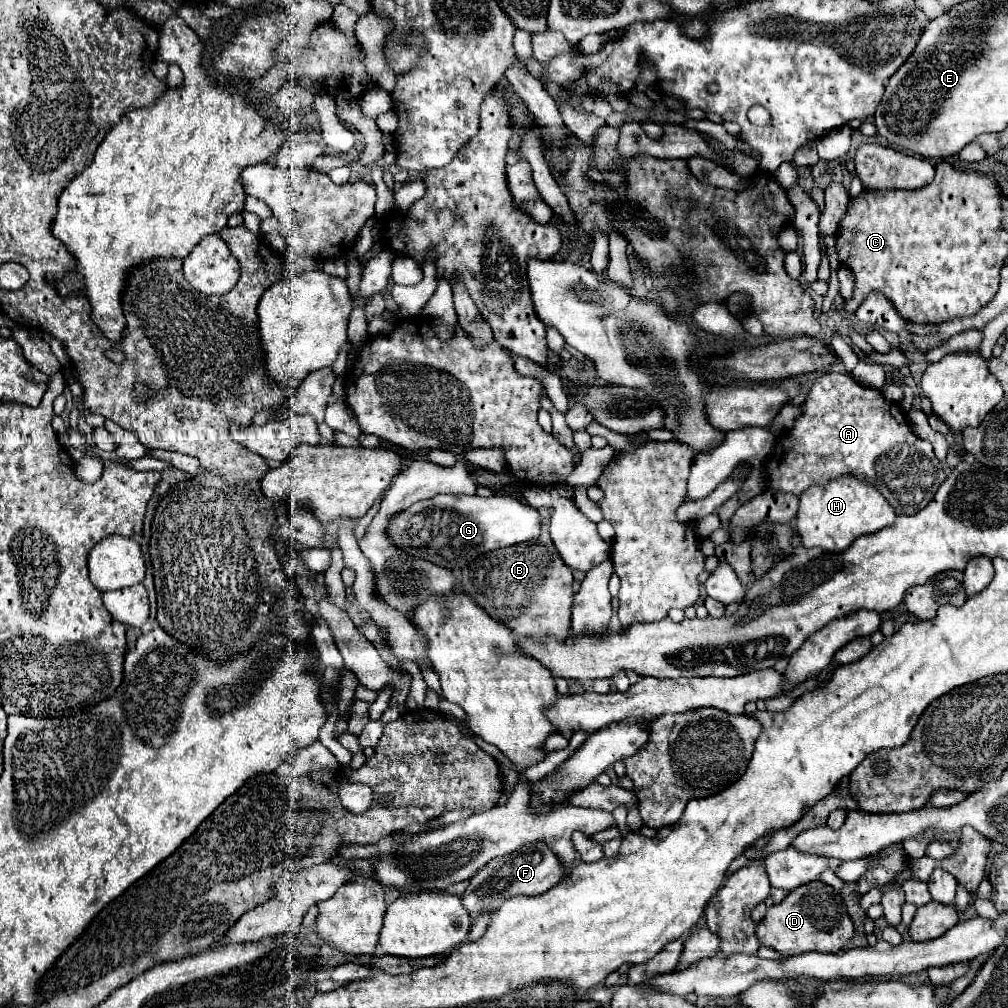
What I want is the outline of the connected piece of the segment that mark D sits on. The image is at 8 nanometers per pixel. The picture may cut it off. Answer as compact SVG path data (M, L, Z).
M812 881L792 889L782 903L768 909L766 917L756 927L760 945L778 951L782 957L794 957L810 951L838 953L846 947L852 935L852 919L848 917L842 897L830 885L824 885L820 881Z

